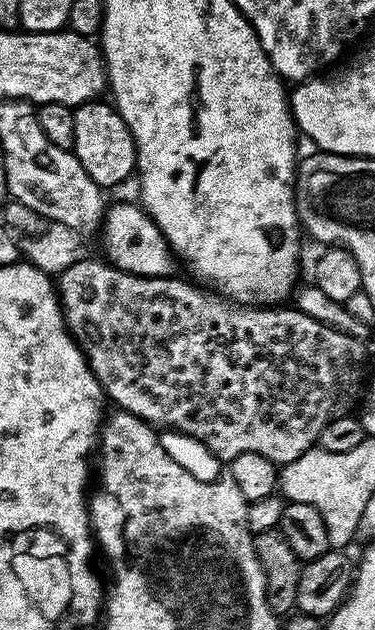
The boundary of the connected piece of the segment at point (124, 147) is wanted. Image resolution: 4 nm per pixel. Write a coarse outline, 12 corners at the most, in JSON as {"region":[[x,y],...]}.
{"region":[[105,100],[74,109],[73,155],[103,190],[135,176],[128,123]]}

